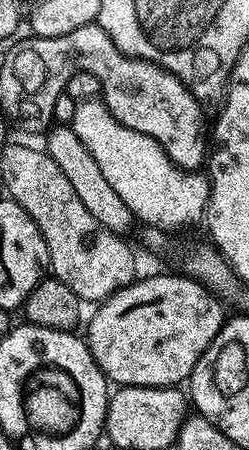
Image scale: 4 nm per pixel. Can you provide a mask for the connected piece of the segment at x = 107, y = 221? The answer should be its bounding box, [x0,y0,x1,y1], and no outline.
[45,124,136,235]

